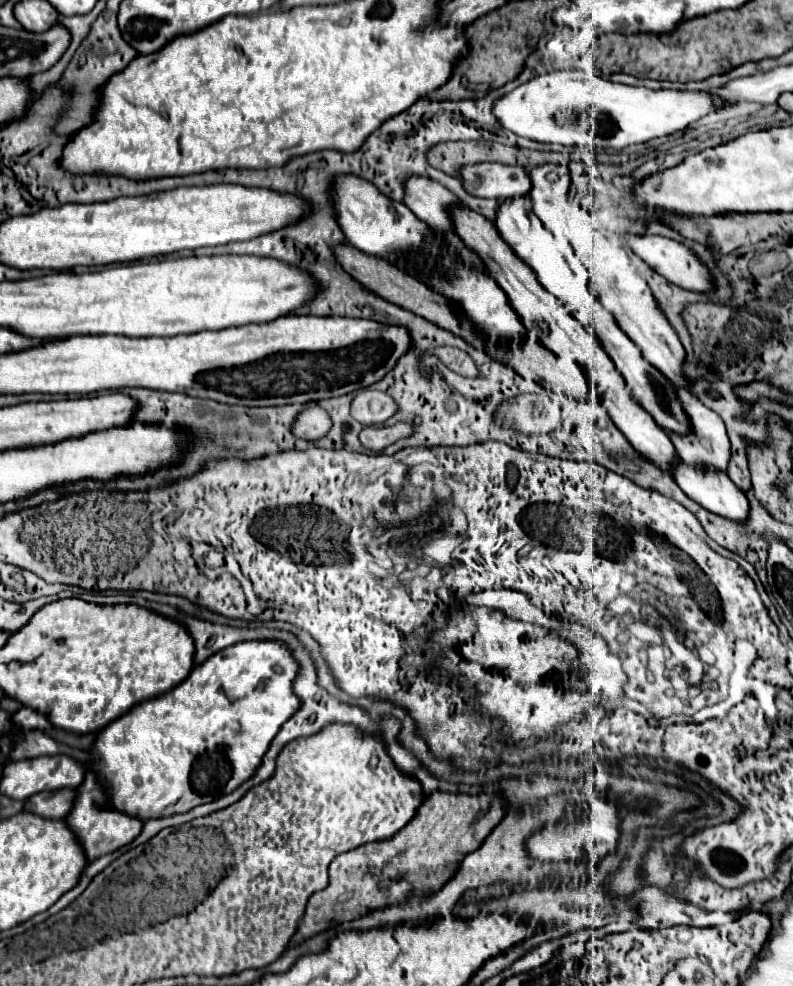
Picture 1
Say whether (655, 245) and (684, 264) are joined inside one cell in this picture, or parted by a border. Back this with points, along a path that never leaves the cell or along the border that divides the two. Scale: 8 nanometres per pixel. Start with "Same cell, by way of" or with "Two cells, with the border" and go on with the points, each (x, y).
Same cell, by way of (662, 260)

